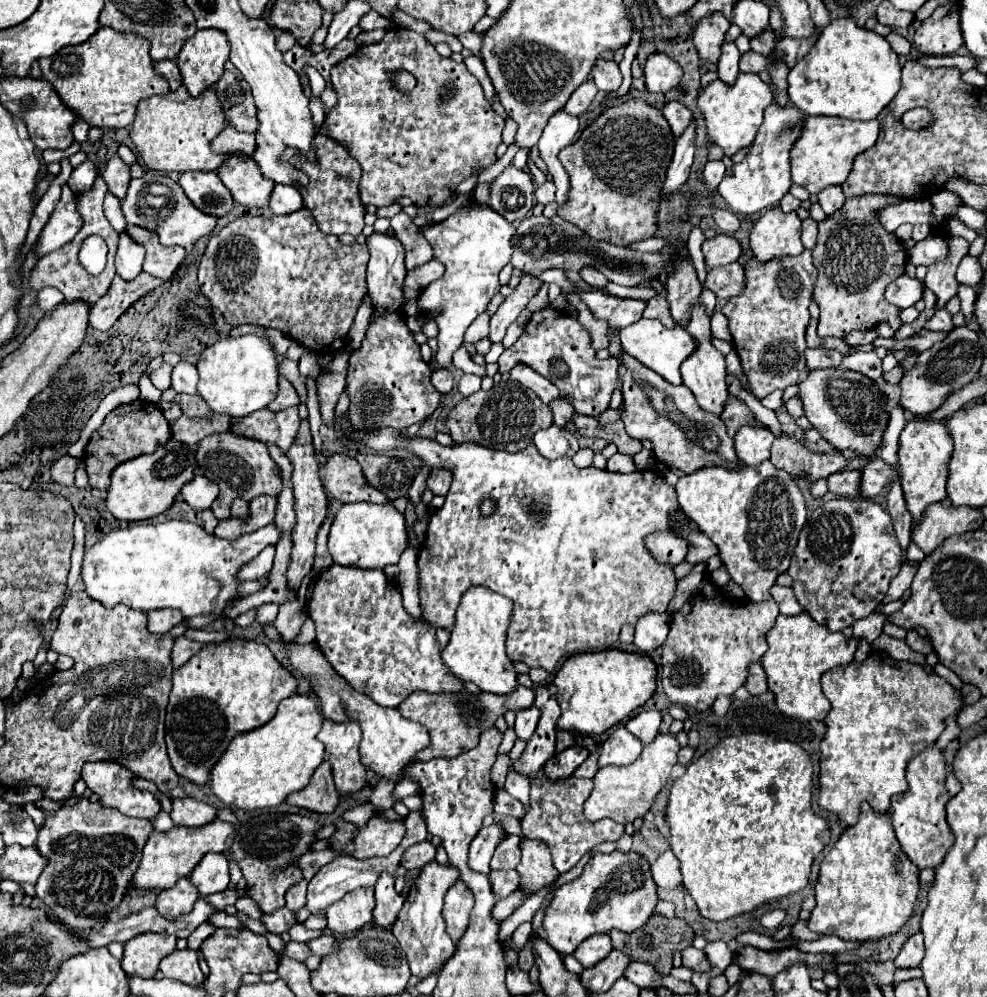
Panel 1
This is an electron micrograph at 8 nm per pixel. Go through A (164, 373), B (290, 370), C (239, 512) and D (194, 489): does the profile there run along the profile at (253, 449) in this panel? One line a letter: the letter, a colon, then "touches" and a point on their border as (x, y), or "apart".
A: apart
B: apart
C: touches (234, 500)
D: touches (214, 483)

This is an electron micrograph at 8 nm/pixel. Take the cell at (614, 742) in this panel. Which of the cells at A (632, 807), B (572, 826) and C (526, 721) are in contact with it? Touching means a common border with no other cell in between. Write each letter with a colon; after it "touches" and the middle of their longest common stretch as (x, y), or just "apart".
A: touches (626, 764)
B: apart
C: apart

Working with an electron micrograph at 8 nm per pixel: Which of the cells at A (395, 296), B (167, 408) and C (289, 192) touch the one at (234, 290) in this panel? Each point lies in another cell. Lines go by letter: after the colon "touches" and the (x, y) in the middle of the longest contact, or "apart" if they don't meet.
A: touches (366, 267)
B: apart
C: touches (285, 213)

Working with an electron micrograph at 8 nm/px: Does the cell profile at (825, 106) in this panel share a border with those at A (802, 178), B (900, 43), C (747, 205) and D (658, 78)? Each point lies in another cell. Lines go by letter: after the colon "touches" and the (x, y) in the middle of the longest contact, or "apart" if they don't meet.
A: touches (840, 117)
B: touches (890, 46)
C: touches (797, 108)
D: apart

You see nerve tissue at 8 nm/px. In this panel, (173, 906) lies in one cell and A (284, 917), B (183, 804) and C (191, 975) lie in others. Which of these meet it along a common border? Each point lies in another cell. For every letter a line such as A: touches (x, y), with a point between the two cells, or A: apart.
A: apart
B: apart
C: apart

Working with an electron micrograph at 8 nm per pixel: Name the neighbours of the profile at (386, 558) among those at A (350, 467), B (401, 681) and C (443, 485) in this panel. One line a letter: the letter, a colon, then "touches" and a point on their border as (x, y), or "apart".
A: touches (366, 501)
B: touches (357, 567)
C: apart

